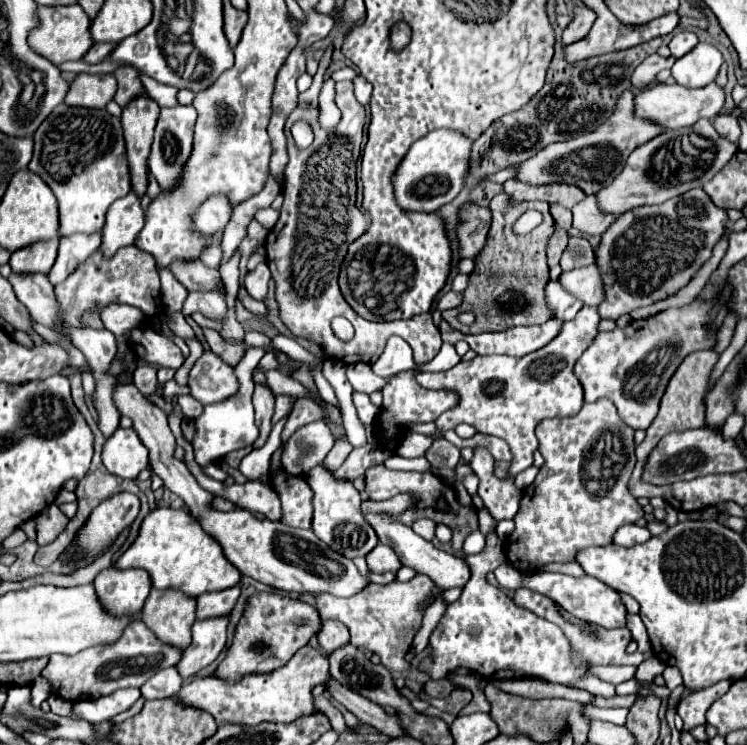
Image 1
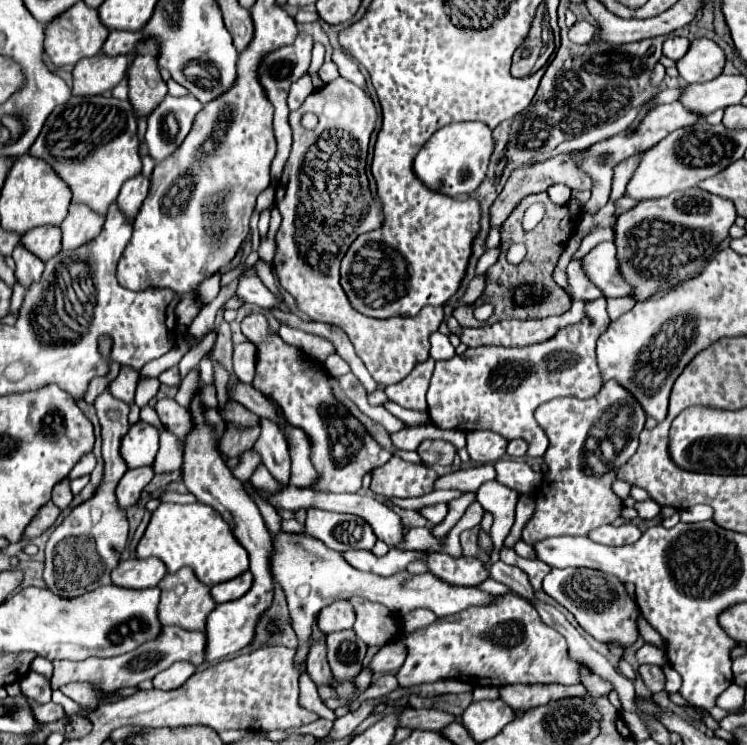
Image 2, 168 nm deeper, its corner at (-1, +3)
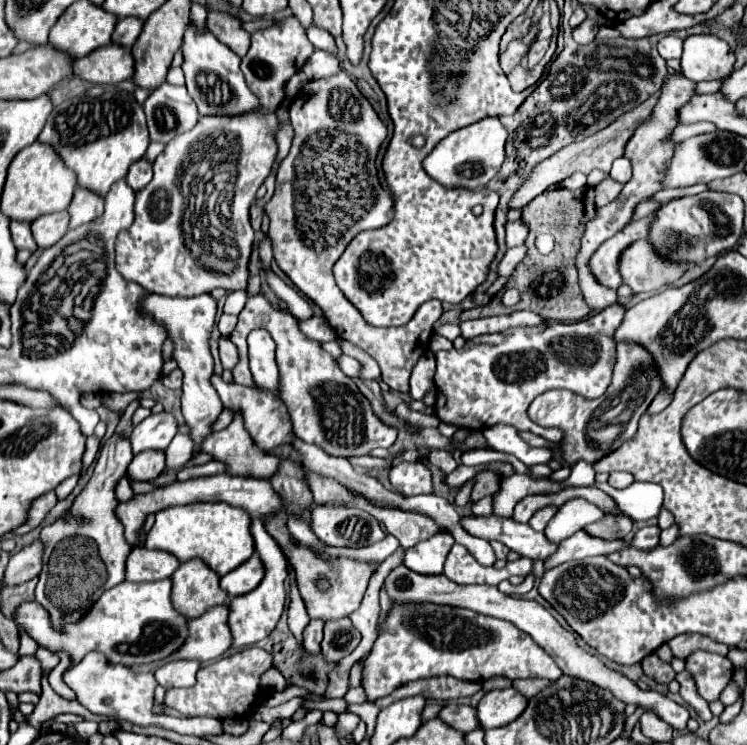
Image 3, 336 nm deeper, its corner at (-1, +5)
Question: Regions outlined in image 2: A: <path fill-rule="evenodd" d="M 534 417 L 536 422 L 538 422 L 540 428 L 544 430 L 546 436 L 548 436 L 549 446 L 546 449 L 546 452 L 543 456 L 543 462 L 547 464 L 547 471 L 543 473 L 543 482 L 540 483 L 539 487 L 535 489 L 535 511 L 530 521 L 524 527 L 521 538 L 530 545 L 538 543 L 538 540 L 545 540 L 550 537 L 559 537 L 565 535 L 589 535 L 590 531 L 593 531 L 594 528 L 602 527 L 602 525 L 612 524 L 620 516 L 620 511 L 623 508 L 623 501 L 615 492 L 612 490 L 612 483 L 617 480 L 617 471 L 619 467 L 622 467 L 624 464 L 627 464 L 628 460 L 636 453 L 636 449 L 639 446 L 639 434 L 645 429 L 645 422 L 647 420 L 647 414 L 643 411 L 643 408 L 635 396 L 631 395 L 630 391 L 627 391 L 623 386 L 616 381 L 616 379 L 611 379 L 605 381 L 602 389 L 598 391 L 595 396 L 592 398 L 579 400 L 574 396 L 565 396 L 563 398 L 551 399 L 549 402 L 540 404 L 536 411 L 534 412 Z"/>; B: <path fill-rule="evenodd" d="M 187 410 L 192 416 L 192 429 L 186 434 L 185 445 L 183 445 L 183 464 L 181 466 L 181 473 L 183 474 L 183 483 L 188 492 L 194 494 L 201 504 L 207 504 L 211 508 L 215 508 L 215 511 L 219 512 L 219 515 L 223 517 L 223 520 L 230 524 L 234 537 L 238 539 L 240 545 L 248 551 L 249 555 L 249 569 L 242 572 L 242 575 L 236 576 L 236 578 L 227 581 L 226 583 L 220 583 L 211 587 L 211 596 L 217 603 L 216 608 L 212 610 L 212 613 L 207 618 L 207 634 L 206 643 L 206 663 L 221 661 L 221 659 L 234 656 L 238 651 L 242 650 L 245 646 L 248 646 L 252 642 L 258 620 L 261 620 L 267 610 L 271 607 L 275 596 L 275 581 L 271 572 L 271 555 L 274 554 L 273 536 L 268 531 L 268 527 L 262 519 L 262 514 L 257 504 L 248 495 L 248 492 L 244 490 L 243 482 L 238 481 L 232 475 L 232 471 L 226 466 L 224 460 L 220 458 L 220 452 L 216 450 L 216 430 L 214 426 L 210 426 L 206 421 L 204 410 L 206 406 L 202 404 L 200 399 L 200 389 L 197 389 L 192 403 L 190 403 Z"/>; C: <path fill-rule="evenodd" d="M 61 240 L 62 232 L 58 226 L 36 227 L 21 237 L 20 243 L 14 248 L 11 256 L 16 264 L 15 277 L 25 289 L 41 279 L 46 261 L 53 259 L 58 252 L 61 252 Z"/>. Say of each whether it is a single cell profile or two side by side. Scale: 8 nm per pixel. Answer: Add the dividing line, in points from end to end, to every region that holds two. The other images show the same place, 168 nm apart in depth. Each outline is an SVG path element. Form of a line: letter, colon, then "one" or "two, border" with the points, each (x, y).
A: one
B: two, border (249, 569), (252, 575), (252, 582), (247, 592), (236, 599), (217, 604)
C: two, border (20, 243), (33, 253), (45, 262)

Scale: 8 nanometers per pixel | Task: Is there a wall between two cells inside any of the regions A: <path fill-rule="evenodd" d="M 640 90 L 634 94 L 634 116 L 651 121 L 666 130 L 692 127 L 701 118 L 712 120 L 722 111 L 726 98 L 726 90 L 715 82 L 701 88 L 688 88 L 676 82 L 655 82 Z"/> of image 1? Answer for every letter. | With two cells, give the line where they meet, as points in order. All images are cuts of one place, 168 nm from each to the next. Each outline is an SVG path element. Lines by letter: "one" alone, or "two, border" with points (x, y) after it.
A: one

